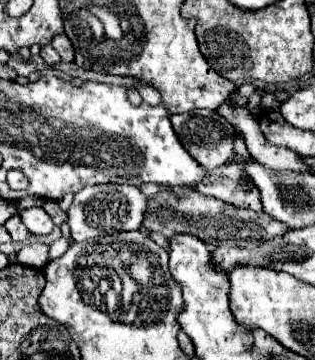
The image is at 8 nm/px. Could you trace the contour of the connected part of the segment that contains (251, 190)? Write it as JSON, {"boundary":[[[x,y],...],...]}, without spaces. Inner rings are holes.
{"boundary":[[[234,131],[234,155],[228,159],[222,167],[216,167],[214,171],[206,173],[206,179],[196,185],[196,189],[202,195],[212,195],[224,203],[230,203],[234,207],[260,211],[260,195],[258,187],[246,179],[246,171],[242,171],[242,163],[248,163],[252,157],[240,137],[238,131]]]}

